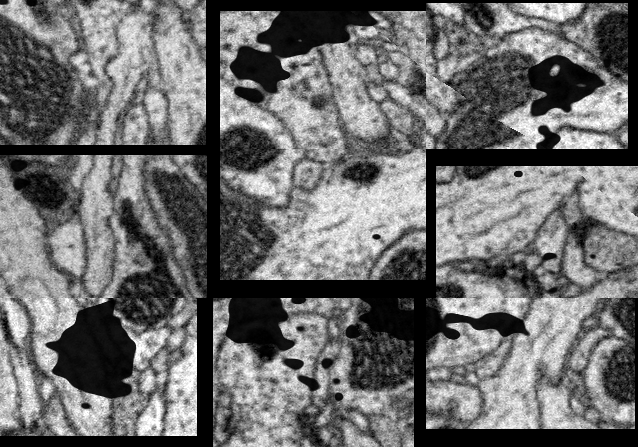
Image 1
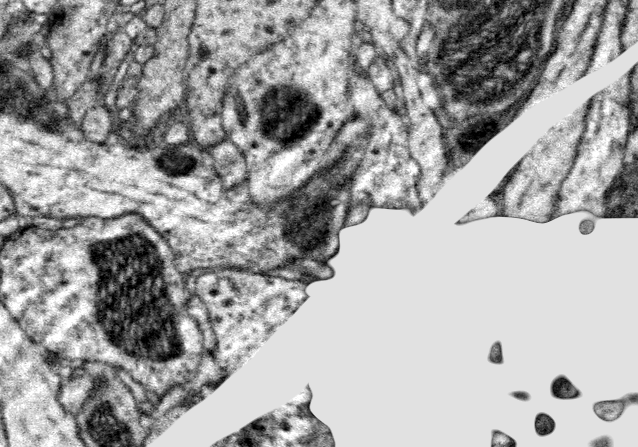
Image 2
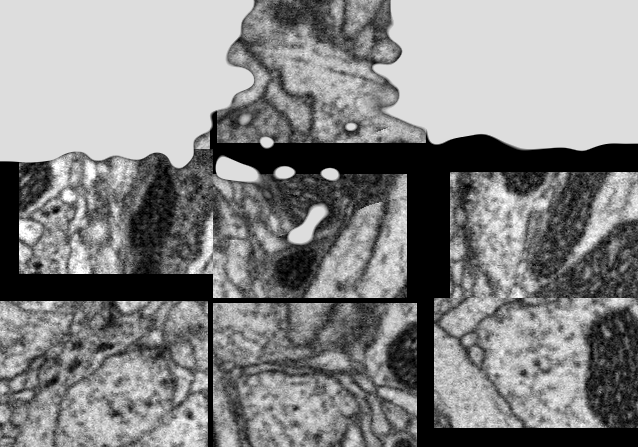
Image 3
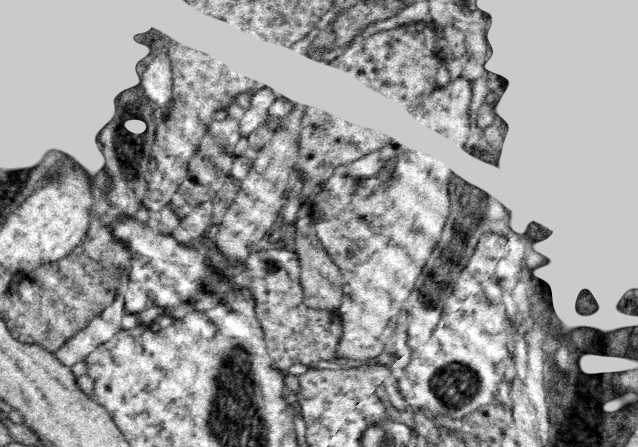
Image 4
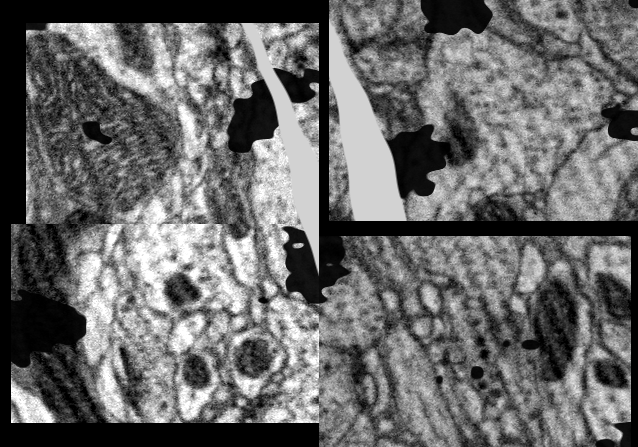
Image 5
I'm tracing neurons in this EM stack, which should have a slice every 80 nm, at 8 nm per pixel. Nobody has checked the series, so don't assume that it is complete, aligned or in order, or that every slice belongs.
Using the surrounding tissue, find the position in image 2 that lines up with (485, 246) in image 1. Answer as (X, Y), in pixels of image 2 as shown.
(58, 208)

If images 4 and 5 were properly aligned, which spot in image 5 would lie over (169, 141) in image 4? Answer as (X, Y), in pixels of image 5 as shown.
(512, 332)

